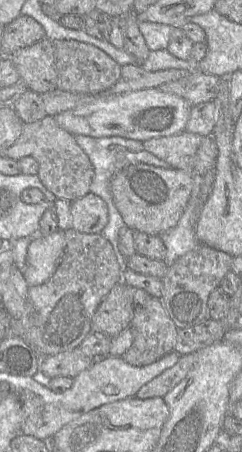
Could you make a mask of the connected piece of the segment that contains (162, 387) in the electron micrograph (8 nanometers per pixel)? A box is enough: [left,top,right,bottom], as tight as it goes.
[136,352,196,399]

